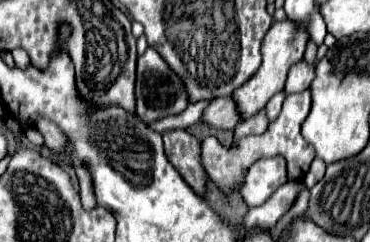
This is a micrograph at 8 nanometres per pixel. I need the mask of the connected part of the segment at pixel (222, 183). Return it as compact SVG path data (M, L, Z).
M305 90L299 94L289 94L285 100L287 100L287 110L283 110L274 123L270 122L265 133L244 137L231 148L225 148L214 136L209 136L201 143L202 164L205 166L209 178L213 180L213 184L225 196L231 196L233 192L237 192L241 178L249 170L249 166L265 156L283 156L287 160L287 178L289 180L301 180L307 174L309 164L315 158L315 148L303 140L301 124L307 118L309 108L311 108L311 92Z

